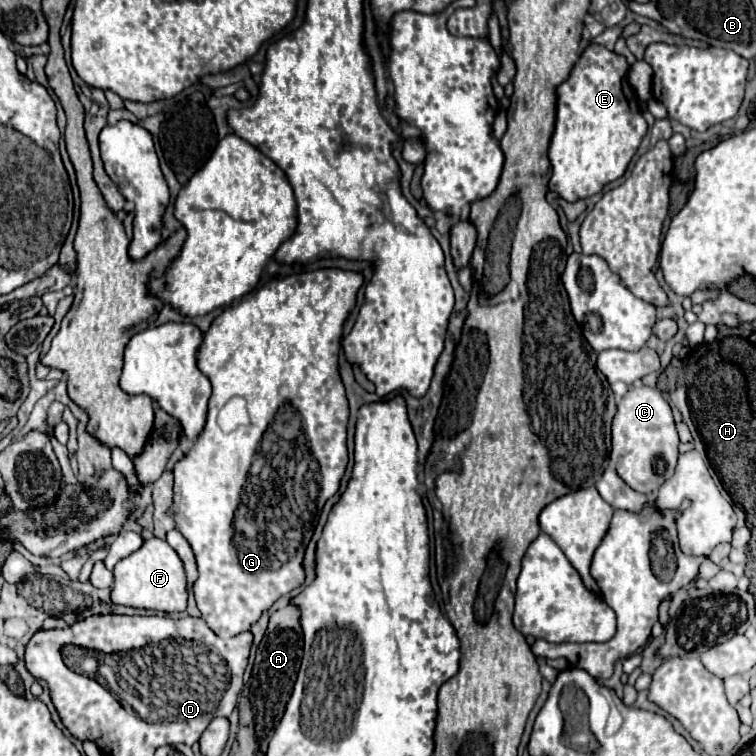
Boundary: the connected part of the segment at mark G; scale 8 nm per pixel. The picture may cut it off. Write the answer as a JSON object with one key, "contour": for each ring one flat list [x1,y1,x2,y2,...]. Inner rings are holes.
{"contour":[[319,269,319,271,311,271,311,273,285,277,285,279,279,279,279,281,269,281,267,285,263,285,255,293,255,297,243,299,237,305,233,305,231,309,225,309,221,315,217,315,215,321,211,323,209,331,203,335,203,343,197,349,197,367,211,381,213,393,211,393,211,399,209,399,209,417,207,417,207,425,205,425,203,433,197,437,197,441,193,443,191,451,187,453,187,457,183,457,183,461,179,461,175,465,175,469,173,469,173,475,175,475,173,515,175,515,177,529,189,541,189,545,193,547,193,553,197,557,199,577,193,583,193,593,195,593,197,607,201,611,201,617,209,625,209,629,215,635,219,635,219,637,233,637,237,633,251,631,251,627,259,621,259,617,265,611,269,611,271,605,281,595,287,595,289,591,301,587,303,581,305,581,303,557,305,557,307,543,313,537,313,531,315,531,315,525,317,525,317,519,319,519,319,513,321,513,323,505,327,503,327,499,331,499,339,491,341,477,345,475,345,469,347,469,347,463,349,463,349,451,347,451,347,443,345,443,347,441,349,407,347,407,347,397,345,397,343,383,339,379,337,363,339,363,339,345,341,345,343,323,345,323,349,311,355,305,355,295,357,295,361,285,363,285,363,277,359,273,341,271,341,269],[235,395,241,395,241,397,247,399,249,415,251,415,251,427,247,429,247,433,231,433,229,435,229,433,223,433,219,429,217,413]]}

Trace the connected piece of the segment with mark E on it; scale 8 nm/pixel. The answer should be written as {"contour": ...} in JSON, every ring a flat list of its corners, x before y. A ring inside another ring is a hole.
{"contour":[[591,43,575,63,571,77,557,89,557,121,549,147,549,189,565,201,591,197,603,185,619,179,647,133,647,121,641,115,627,73,625,57]]}

